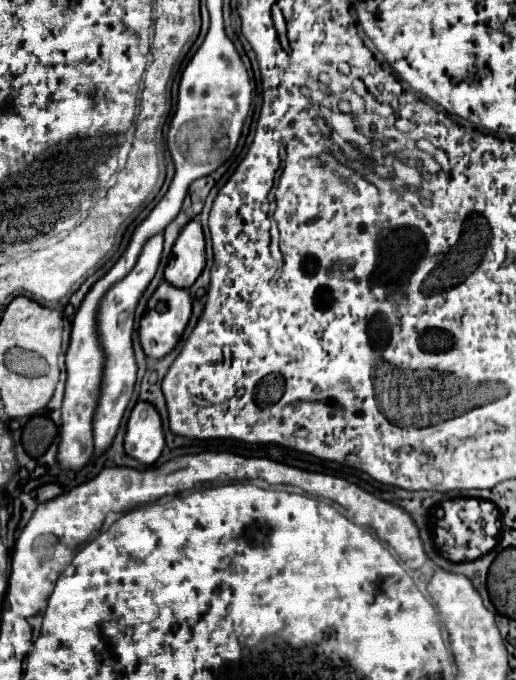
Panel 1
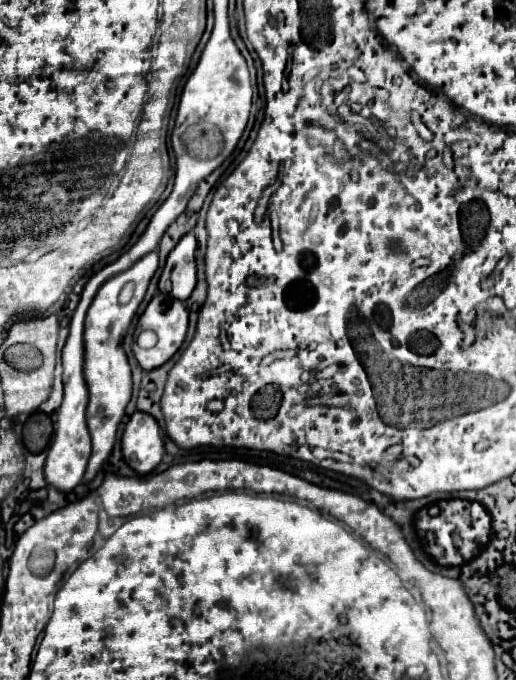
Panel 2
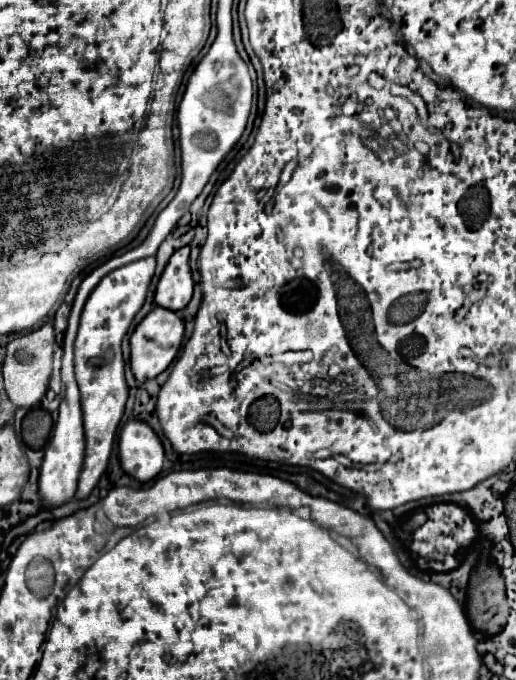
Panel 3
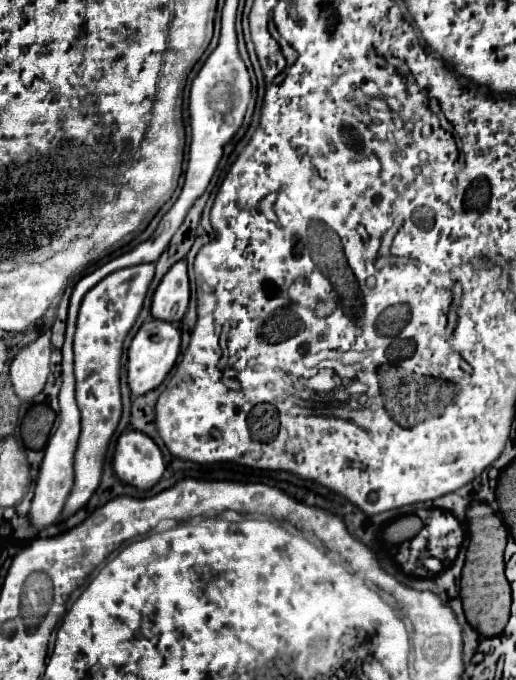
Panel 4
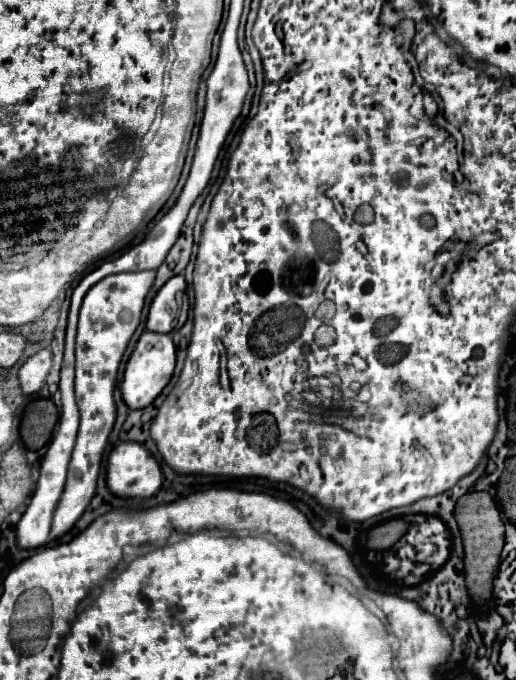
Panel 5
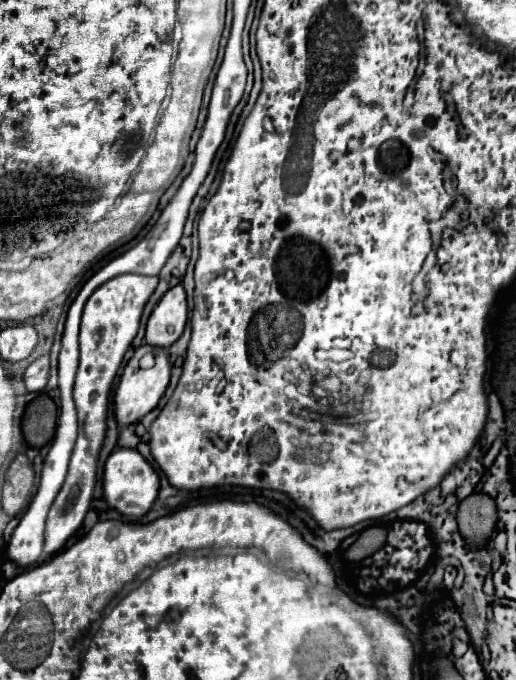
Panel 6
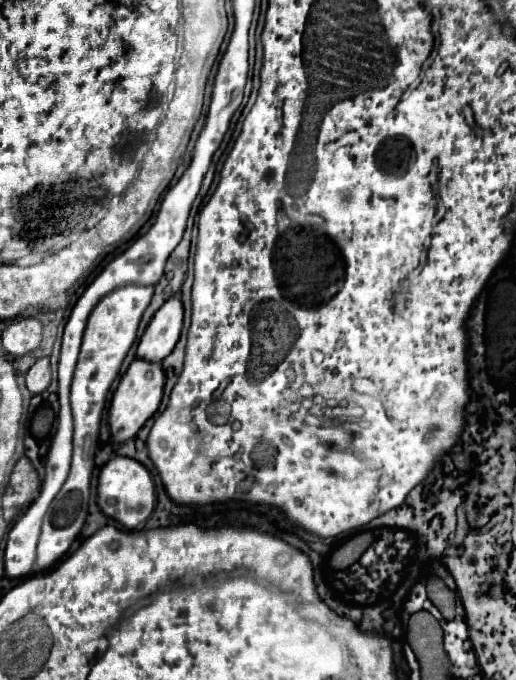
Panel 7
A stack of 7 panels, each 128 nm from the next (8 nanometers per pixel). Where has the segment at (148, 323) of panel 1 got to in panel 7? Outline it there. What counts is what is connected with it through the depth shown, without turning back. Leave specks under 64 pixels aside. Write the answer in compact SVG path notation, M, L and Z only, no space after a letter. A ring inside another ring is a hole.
M134 358L122 376L110 404L110 432L114 442L126 442L144 426L144 422L158 410L164 390L164 368L160 362L148 362L142 358ZM150 372L150 374L148 374Z

